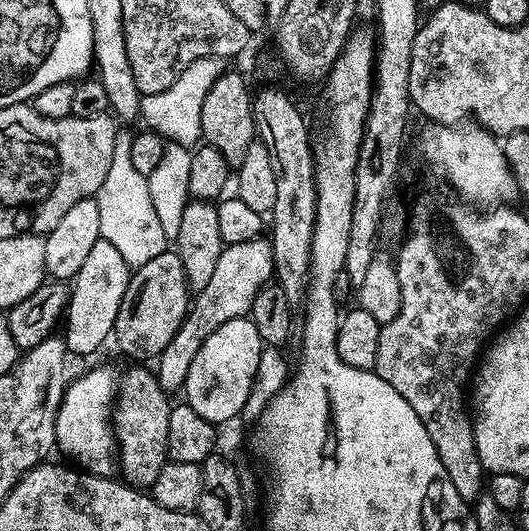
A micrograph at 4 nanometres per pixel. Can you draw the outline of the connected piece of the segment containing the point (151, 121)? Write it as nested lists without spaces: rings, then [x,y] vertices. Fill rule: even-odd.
[[[208,56],[191,62],[167,90],[155,95],[142,96],[139,114],[142,121],[146,122],[144,125],[160,133],[170,143],[194,147],[202,139],[203,98],[207,98],[207,90],[215,86],[215,78],[219,78],[226,71],[227,60],[224,56]]]

